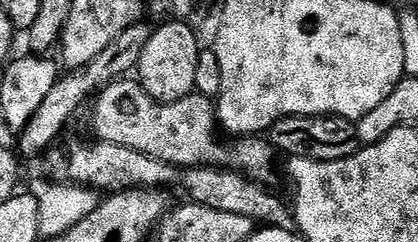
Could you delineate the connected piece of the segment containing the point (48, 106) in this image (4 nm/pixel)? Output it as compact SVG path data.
M141 21L131 26L130 29L123 30L110 45L102 49L102 53L98 53L98 57L94 61L90 61L85 67L59 76L38 111L30 118L24 131L19 132L18 151L25 160L27 160L26 158L36 159L40 154L41 158L55 144L52 142L67 129L68 122L75 117L76 110L84 102L87 104L93 96L103 91L109 84L131 74L139 66L142 52L146 49L146 44L150 41L156 28L153 22L152 24L148 22Z

